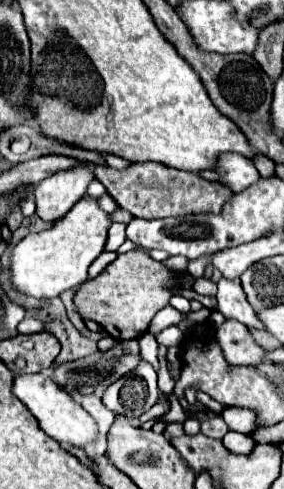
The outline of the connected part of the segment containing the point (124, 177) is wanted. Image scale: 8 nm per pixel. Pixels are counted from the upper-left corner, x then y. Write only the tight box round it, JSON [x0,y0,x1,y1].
[95,161,233,219]

